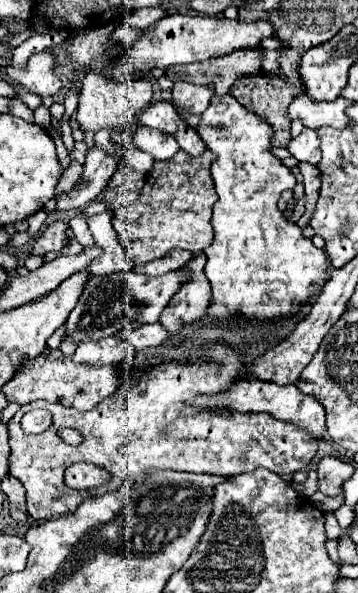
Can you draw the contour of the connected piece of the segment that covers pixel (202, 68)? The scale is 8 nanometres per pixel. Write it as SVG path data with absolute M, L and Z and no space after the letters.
M234 51L226 57L208 59L200 63L188 63L188 65L176 65L168 67L166 77L172 81L186 81L194 85L214 85L218 87L218 95L228 93L230 85L250 73L258 73L262 63L262 53L254 51Z

